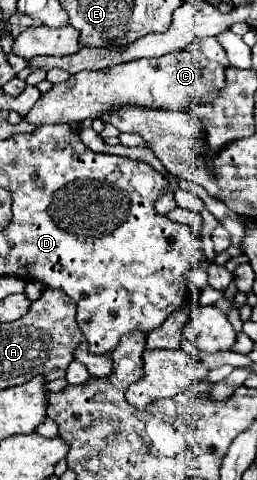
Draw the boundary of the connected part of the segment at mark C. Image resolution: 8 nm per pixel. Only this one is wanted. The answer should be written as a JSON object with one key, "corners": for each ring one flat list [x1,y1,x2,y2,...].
{"corners":[[190,50,172,52,160,58,140,58,124,64,110,66,106,70,78,72,66,82,54,84,52,90,34,104,24,118,30,124,66,124,86,118,100,118,104,112,112,112,122,104,140,104,148,108,184,110,194,98,208,98,208,90,218,90,224,84,224,68,218,62,206,60]]}

